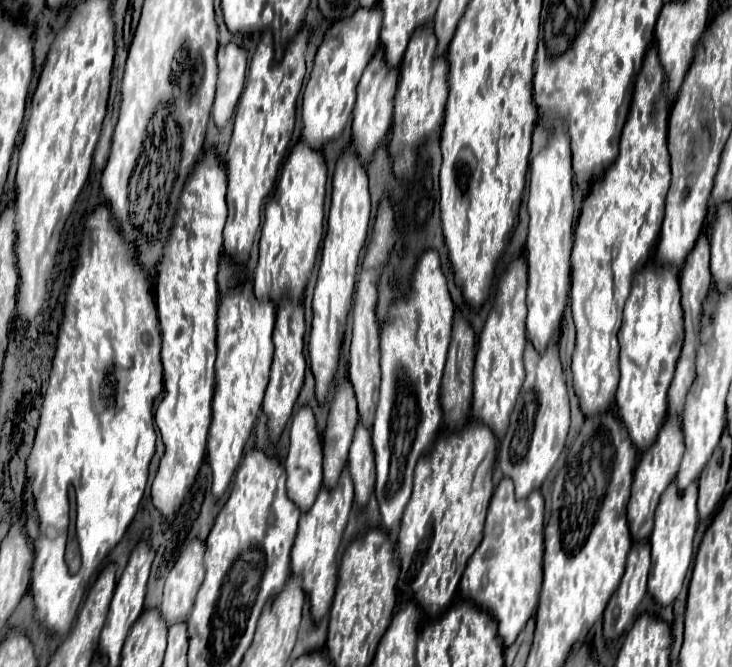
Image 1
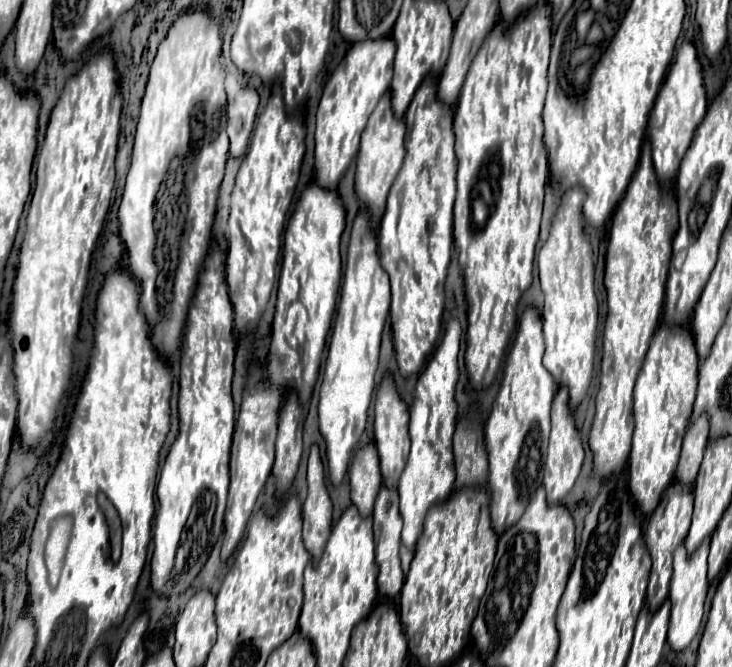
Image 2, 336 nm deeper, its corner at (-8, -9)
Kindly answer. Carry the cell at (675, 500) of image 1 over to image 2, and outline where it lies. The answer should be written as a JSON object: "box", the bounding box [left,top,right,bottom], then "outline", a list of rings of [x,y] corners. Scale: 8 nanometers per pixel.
{"box":[667,542,709,650],"outline":[[[703,542],[703,546],[699,546],[699,550],[695,550],[695,554],[687,554],[683,544],[679,544],[673,554],[673,576],[671,576],[671,586],[669,586],[671,620],[669,620],[669,632],[667,632],[667,640],[673,650],[687,648],[701,626],[703,604],[705,604],[707,588],[709,588],[707,552],[709,552],[709,542]]]}

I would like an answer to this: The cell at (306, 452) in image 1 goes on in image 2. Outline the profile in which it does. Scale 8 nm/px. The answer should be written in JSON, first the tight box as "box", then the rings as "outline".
{"box":[303,446,331,562],"outline":[[[311,446],[307,463],[307,500],[303,504],[303,542],[315,562],[331,534],[331,498],[325,486],[325,468],[319,448]]]}

